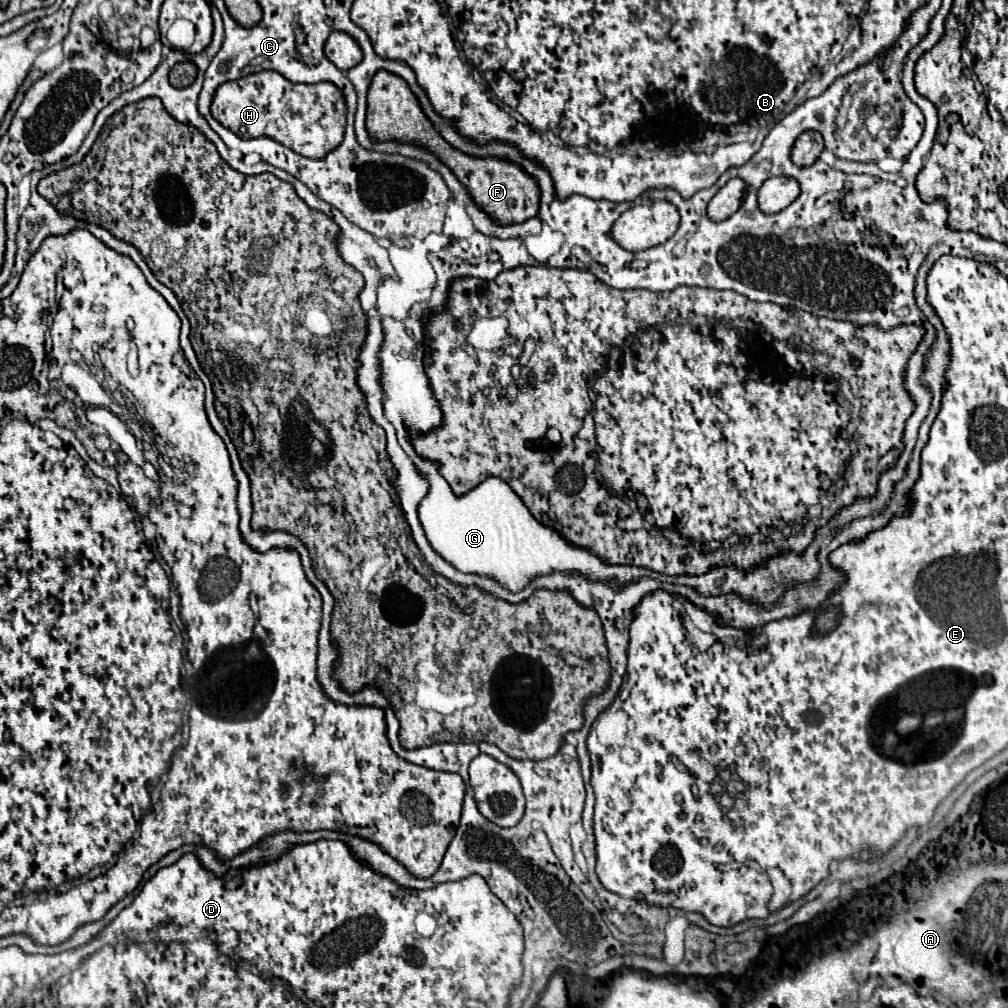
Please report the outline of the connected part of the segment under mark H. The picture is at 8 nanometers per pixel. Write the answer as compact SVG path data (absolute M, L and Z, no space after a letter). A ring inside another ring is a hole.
M261 71L223 83L211 103L211 115L237 137L269 137L305 157L323 157L343 141L345 99L333 83L293 83L277 71Z

